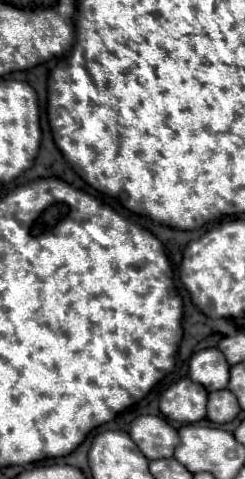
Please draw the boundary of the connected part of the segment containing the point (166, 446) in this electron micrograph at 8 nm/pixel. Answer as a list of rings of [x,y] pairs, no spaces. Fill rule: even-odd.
[[[138,416],[130,426],[130,438],[148,460],[172,458],[180,442],[178,432],[160,416]]]

